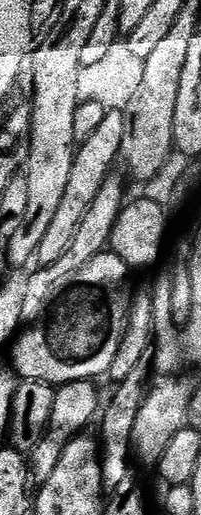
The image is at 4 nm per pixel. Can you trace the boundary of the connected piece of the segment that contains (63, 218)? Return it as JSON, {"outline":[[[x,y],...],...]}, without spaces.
{"outline":[[[109,109],[108,114],[102,116],[100,123],[77,145],[74,168],[70,168],[70,180],[66,183],[66,192],[62,195],[62,204],[58,204],[58,212],[54,212],[54,220],[50,220],[50,228],[46,228],[46,236],[42,236],[42,244],[38,244],[36,249],[35,261],[41,267],[54,264],[54,260],[59,260],[62,252],[66,252],[66,248],[70,248],[70,240],[74,238],[74,232],[78,230],[82,216],[86,214],[90,204],[94,202],[98,188],[102,186],[105,179],[113,171],[114,166],[112,164],[116,164],[119,159],[123,127],[123,109]]]}

